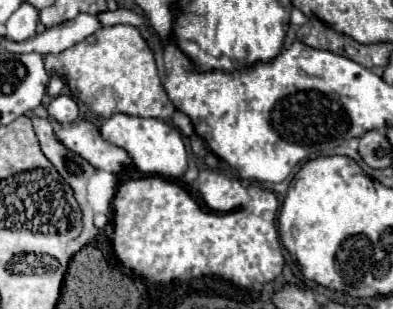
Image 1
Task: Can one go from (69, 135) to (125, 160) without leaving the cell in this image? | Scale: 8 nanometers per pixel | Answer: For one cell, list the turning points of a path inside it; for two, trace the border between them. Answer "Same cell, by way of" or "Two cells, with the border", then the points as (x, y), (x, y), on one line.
Same cell, by way of (82, 141), (102, 161), (123, 158)

